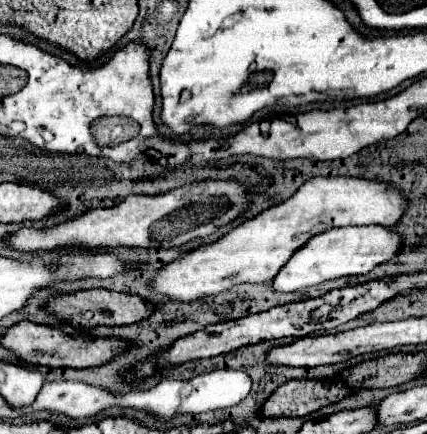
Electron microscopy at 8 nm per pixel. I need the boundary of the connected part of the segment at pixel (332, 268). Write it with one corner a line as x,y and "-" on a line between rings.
371,224
333,228
325,234
317,234
317,238
311,238
311,242
297,250
297,254
293,254
293,258
281,268
281,274
271,280
271,286
277,292
297,292
309,286
317,286
325,280
369,274
375,266
393,260
403,246
403,236
385,226

